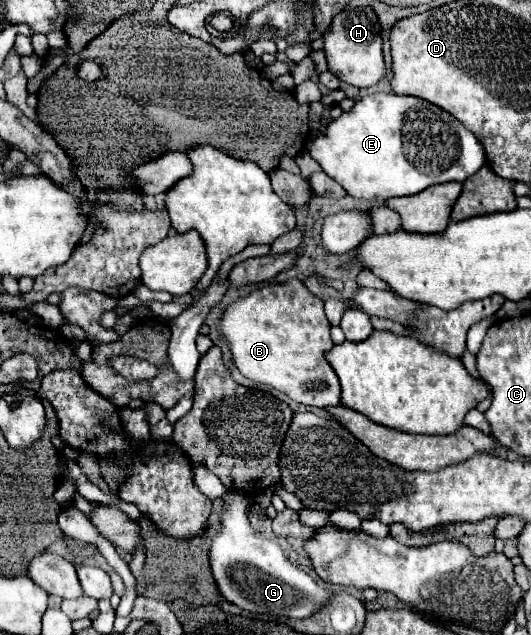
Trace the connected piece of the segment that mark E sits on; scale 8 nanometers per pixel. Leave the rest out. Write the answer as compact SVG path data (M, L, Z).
M370 94L360 98L352 110L342 112L340 118L332 120L324 132L318 134L308 152L350 196L362 200L388 200L394 196L418 194L434 184L454 180L464 182L486 164L482 144L452 114L438 108L436 104L424 102L422 98L398 94Z

